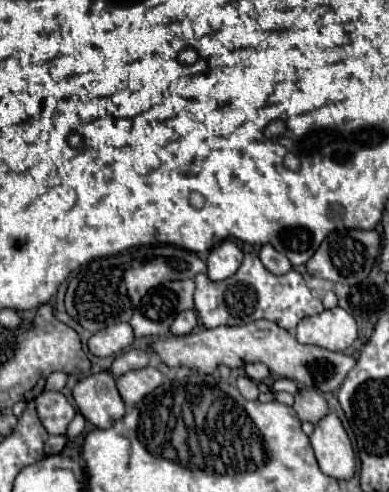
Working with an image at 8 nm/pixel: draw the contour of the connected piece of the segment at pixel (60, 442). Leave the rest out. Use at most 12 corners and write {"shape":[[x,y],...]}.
{"shape":[[65,435],[49,436],[45,455],[61,453],[67,445]]}

